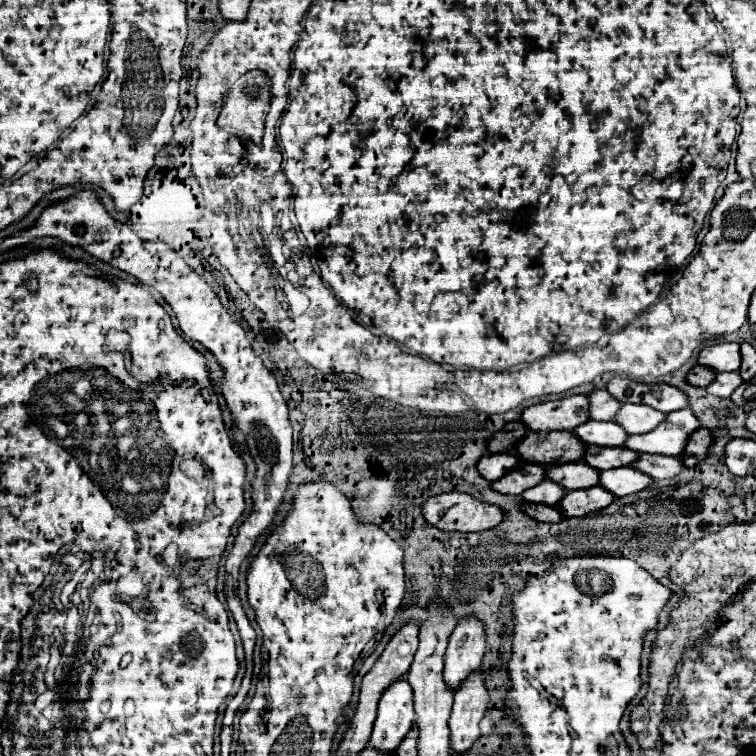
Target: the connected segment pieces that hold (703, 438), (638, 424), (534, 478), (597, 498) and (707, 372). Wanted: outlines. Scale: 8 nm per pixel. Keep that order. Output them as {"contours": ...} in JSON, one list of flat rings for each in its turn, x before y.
{"contours":[[[700,427,696,433,692,433,692,441,688,441,688,449,684,449,684,465,686,467,696,467,700,461,708,457,708,451,712,449,714,435,712,431]],[[624,403,620,413,616,415,616,423,624,425,624,429,628,429,630,435,648,433,656,429,662,421,664,421,664,413,640,403]],[[522,463,520,469,514,469,512,473,508,473,508,477,502,477,500,481,496,481,492,485,496,485,496,491,500,491,500,493,520,495,522,491,542,483,544,479,546,479,546,467,544,465]],[[592,487,592,489,580,489,566,493,564,499,558,503,562,513,566,517,584,517,594,511,602,511,610,503,614,503,614,495,604,487]],[[694,365,690,369,690,373,686,375,686,381,690,385,698,385,698,387,708,387,716,377,716,371,710,369,710,367,704,367,704,365]]]}

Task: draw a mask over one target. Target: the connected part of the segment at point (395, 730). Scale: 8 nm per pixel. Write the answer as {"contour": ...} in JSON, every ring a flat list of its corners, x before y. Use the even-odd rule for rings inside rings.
{"contour":[[400,677,382,693,370,743,380,751,394,751,410,731,414,719,412,687]]}

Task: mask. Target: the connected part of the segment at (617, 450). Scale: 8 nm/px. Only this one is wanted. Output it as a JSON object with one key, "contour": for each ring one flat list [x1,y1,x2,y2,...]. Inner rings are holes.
{"contour":[[588,445,586,447,586,457,584,461,592,465,594,469,606,471,606,469,616,469,624,465,632,465,638,461,640,453,628,449,628,447,600,447,600,445]]}

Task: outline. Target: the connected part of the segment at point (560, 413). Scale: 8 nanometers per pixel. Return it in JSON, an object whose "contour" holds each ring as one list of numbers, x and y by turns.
{"contour":[[588,395,564,397,560,401,546,401,528,407,522,421,532,431,574,431,590,419]]}

